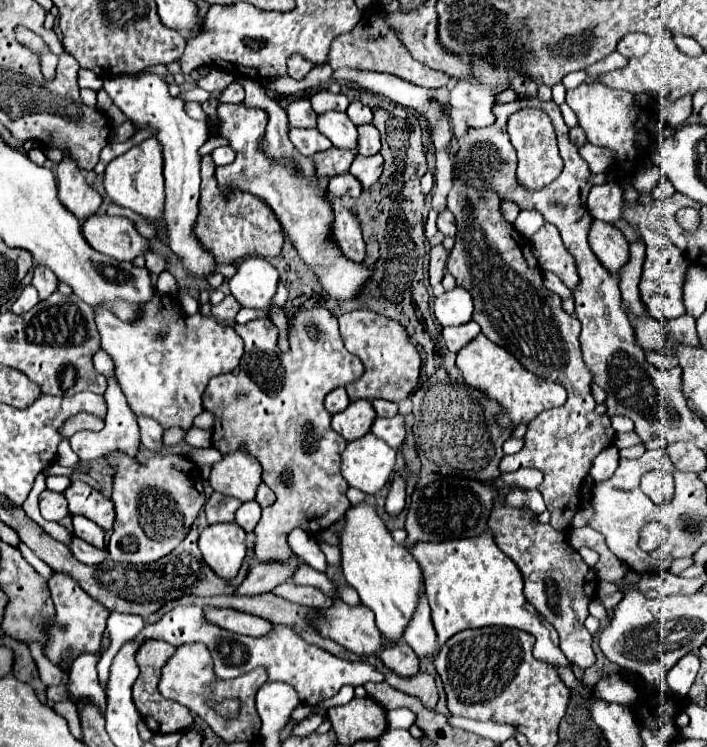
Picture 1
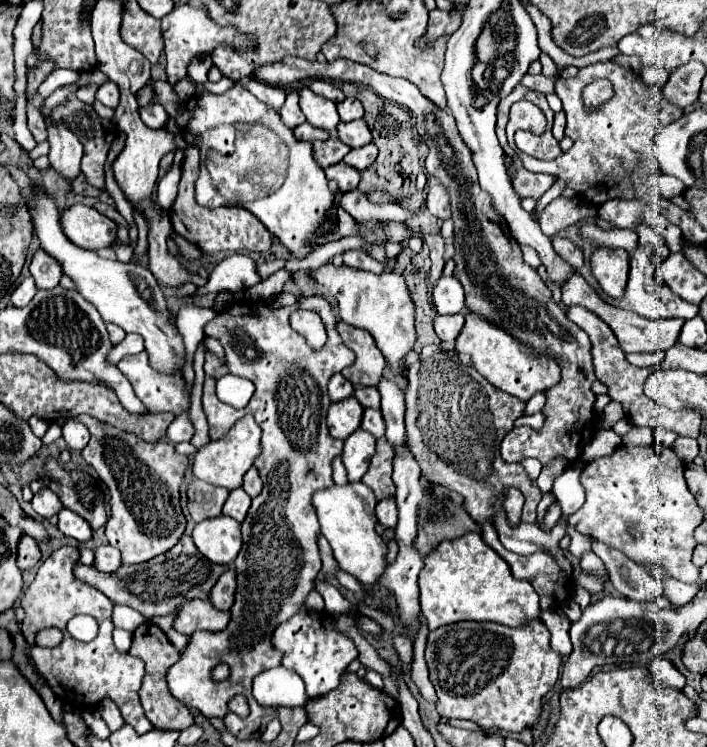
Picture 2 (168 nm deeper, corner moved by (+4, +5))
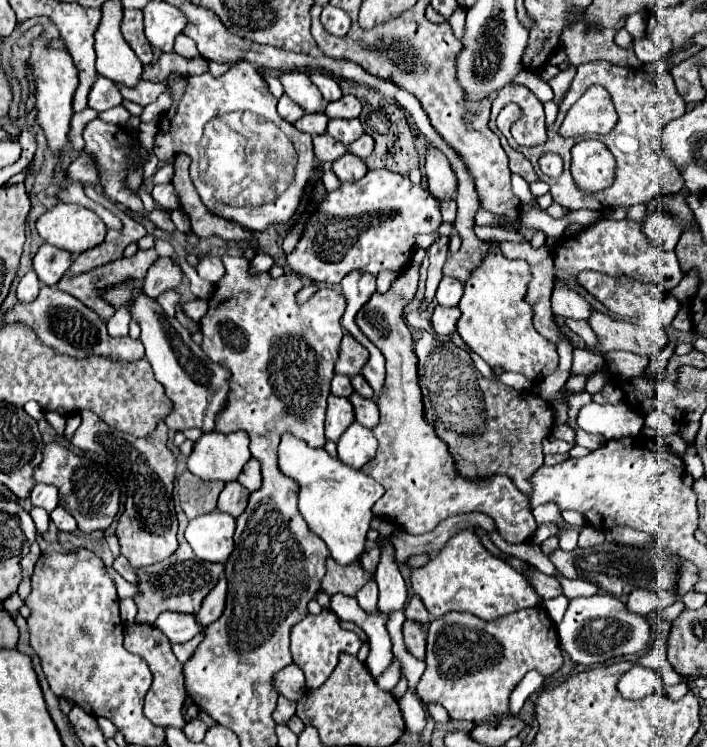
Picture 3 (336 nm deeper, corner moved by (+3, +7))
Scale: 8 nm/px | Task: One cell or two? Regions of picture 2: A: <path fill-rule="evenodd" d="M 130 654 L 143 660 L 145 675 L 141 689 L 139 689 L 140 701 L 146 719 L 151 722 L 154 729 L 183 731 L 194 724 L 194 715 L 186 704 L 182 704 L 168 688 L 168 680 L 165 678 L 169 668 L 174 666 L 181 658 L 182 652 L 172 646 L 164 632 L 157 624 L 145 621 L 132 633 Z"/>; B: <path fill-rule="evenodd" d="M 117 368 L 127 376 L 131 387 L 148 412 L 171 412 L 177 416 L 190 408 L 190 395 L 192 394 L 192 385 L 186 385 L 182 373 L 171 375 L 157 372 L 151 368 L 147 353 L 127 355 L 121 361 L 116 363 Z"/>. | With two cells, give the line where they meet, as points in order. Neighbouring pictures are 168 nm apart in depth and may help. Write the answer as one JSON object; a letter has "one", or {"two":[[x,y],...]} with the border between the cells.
{"A":"one","B":"one"}

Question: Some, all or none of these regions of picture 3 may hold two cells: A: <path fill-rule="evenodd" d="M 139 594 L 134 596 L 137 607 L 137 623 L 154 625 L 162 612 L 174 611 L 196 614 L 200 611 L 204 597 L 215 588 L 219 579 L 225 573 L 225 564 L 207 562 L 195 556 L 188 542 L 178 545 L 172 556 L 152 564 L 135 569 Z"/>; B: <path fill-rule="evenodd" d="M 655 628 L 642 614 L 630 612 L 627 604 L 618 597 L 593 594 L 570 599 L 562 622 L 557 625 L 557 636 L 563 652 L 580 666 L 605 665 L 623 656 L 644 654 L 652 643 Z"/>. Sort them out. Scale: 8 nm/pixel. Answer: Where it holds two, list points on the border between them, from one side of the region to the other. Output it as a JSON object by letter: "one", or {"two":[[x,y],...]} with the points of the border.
{"A":"one","B":"one"}

